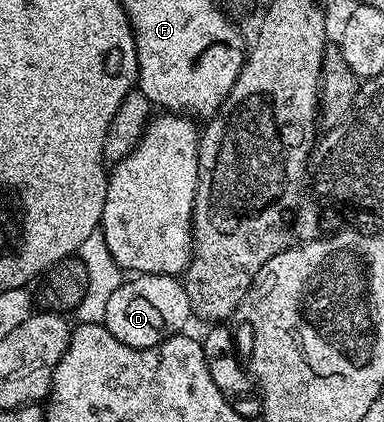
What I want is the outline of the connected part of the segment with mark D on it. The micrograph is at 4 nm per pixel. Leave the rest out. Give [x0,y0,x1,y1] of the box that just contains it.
[102,274,192,348]

